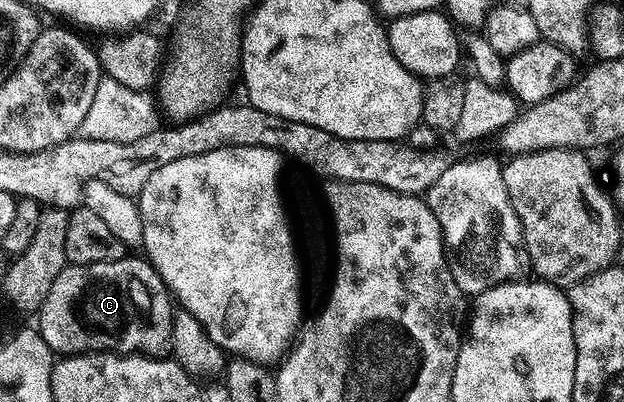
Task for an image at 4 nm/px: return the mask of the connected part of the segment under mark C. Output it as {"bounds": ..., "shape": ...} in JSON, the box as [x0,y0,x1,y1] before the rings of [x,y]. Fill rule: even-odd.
{"bounds":[38,254,174,357],"shape":[[[129,254],[114,262],[69,264],[64,268],[62,274],[54,278],[50,294],[46,294],[40,303],[38,331],[52,353],[61,357],[78,356],[82,352],[119,352],[159,357],[170,348],[173,313],[174,297],[165,286],[164,279],[147,259],[139,260],[136,254]]]}

